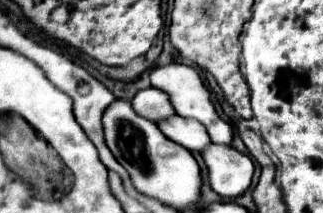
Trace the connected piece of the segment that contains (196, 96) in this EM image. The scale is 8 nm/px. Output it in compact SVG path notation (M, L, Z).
M177 63L165 65L165 67L153 67L153 69L151 69L151 85L153 85L155 89L165 91L165 93L169 95L169 101L171 101L171 105L175 107L177 115L187 117L187 119L197 119L201 125L205 125L205 129L207 129L207 133L209 133L209 137L211 137L213 143L231 145L233 129L231 129L231 125L229 125L227 121L223 121L223 119L217 115L217 111L215 111L215 107L213 107L213 103L211 103L209 91L205 89L199 73L197 73L193 67L189 67L189 65L177 65Z

